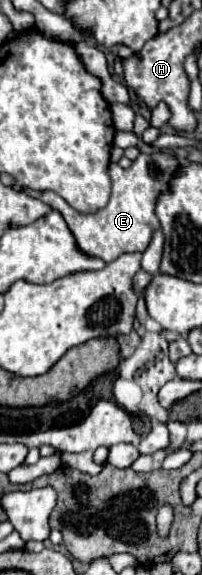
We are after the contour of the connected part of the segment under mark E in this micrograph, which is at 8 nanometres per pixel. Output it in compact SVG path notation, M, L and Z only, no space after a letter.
M139 153L139 157L133 161L129 169L123 169L117 163L111 163L109 165L109 177L113 183L111 199L107 207L99 209L97 213L87 213L87 215L71 209L67 201L53 191L33 191L29 188L25 188L24 191L45 201L47 205L51 205L55 211L59 211L65 217L73 237L77 239L77 249L81 253L99 257L105 263L111 263L113 259L117 259L123 253L137 253L137 251L143 253L147 249L151 235L153 235L153 227L149 223L159 223L153 211L157 195L163 189L167 189L167 181L173 175L177 165L179 163L169 153L155 153L155 155Z

